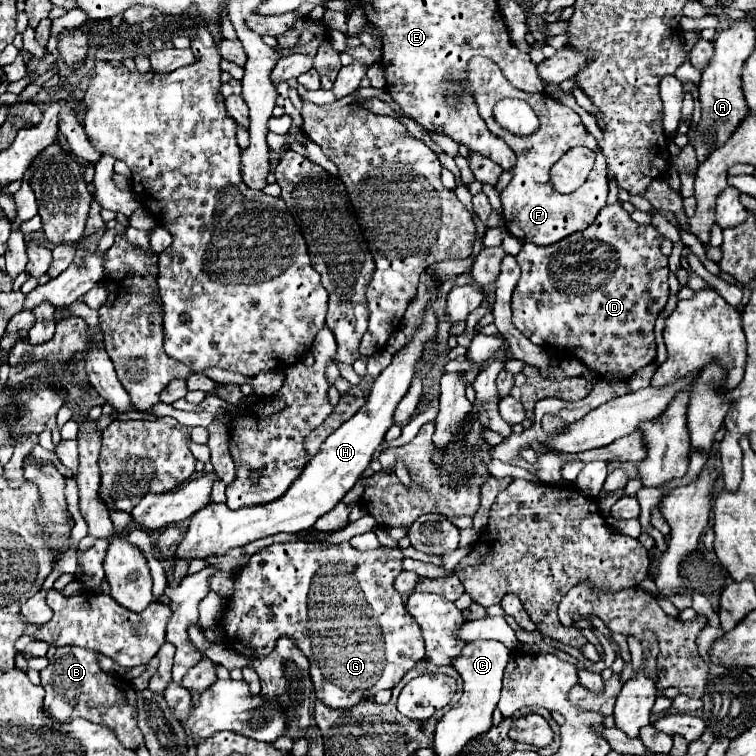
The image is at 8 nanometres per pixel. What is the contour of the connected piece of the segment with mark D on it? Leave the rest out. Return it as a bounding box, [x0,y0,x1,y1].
[511,203,669,381]

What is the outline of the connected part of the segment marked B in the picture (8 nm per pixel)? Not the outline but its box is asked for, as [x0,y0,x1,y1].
[39,647,143,749]

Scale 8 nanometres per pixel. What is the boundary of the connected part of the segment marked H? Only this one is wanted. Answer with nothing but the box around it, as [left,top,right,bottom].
[175,301,437,561]

